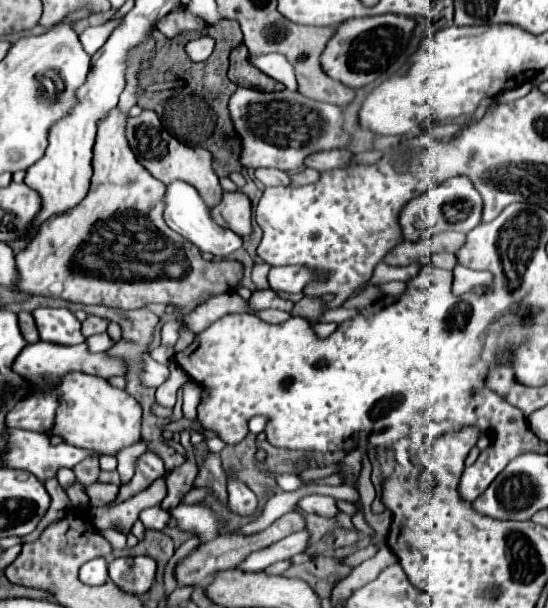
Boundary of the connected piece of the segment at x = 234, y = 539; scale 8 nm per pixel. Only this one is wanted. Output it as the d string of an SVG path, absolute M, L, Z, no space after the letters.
M289 512L285 516L281 516L279 520L275 520L269 528L257 532L257 534L251 534L251 536L237 536L233 532L227 532L223 534L223 538L215 538L215 542L207 542L207 544L201 544L197 546L187 558L183 558L179 564L177 564L177 570L175 570L175 576L177 576L177 582L179 584L195 584L195 586L203 586L207 578L211 578L215 572L219 570L229 570L229 568L235 568L243 558L247 558L247 554L255 552L255 550L261 550L273 542L277 542L279 538L285 538L287 534L293 534L293 532L299 532L301 528L305 526L301 514L297 512Z

